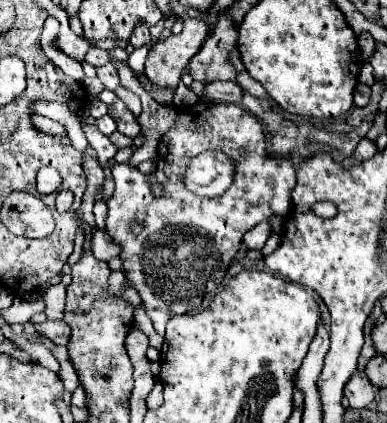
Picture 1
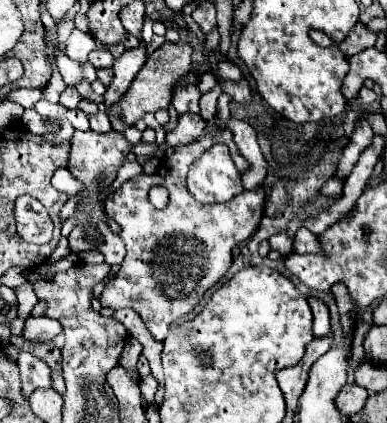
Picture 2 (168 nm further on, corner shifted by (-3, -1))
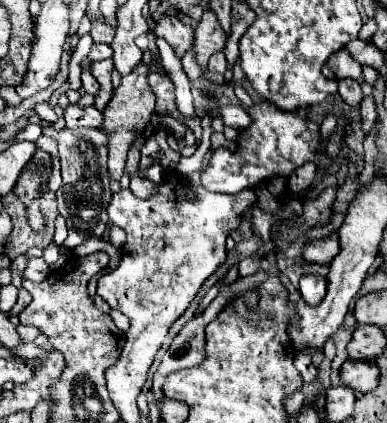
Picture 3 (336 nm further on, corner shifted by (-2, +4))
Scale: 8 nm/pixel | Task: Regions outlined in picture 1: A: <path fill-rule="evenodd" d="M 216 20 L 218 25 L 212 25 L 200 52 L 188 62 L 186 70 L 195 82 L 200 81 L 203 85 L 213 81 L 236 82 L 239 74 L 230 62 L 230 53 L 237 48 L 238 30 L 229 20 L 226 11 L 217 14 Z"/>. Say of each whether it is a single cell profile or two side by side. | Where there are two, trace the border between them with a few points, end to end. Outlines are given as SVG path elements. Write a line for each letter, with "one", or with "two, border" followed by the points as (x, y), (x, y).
A: one

